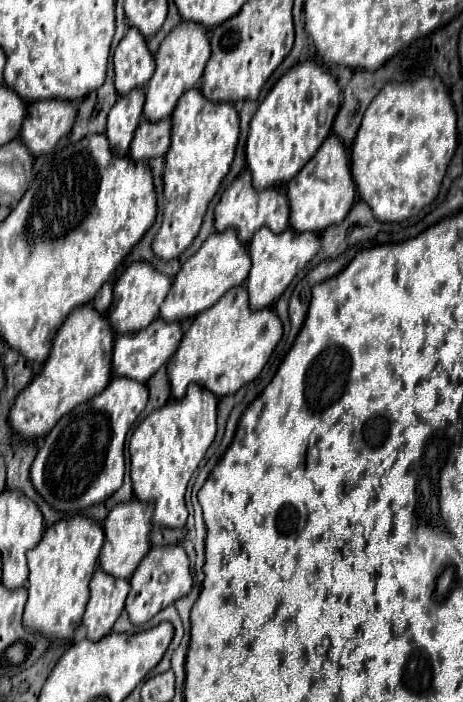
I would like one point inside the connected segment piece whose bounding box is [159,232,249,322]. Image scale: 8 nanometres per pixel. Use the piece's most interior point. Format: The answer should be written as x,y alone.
222,262

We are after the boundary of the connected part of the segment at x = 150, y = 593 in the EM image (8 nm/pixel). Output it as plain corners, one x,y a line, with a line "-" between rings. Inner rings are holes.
177,544
163,546
163,548
151,548
149,554
145,556
145,560
141,560
137,570
133,572
129,584
131,584
131,590
127,594
125,610
127,610
129,620
133,624
145,624
159,610
167,608
175,600
189,594
189,590
193,586
193,576
191,576
191,570
189,570
189,558
187,558
185,550

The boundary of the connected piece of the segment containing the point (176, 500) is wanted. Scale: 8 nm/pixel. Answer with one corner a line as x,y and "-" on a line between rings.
199,384
189,386
189,392
181,400
169,400
165,406
151,412
131,434
129,440
129,454
131,454
131,480
133,490
139,500
155,500
155,514
153,522
165,526
165,528
183,528
187,520
187,508
185,508
185,490
187,484
197,470
199,462
205,458
207,450
211,448
217,432
217,396
205,392
205,388
199,388

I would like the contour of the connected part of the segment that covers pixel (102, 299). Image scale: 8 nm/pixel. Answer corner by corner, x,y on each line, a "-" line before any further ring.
107,282
107,284
97,292
97,296
95,296
95,300
93,300
93,306
97,308
97,312
105,314
105,312
109,310
111,300
113,300
113,284

